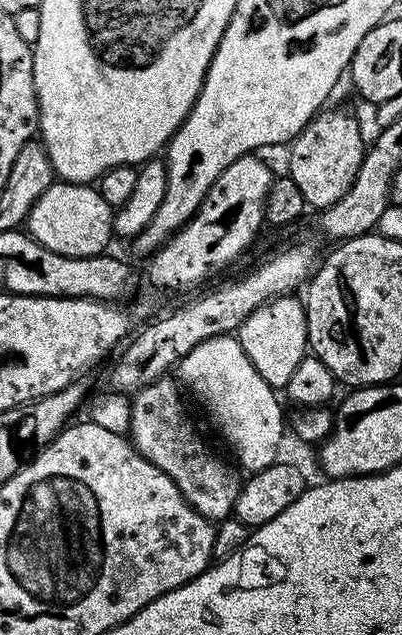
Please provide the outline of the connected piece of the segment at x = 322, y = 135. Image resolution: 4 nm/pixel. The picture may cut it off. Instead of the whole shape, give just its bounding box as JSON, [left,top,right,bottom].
[288,108,364,208]

